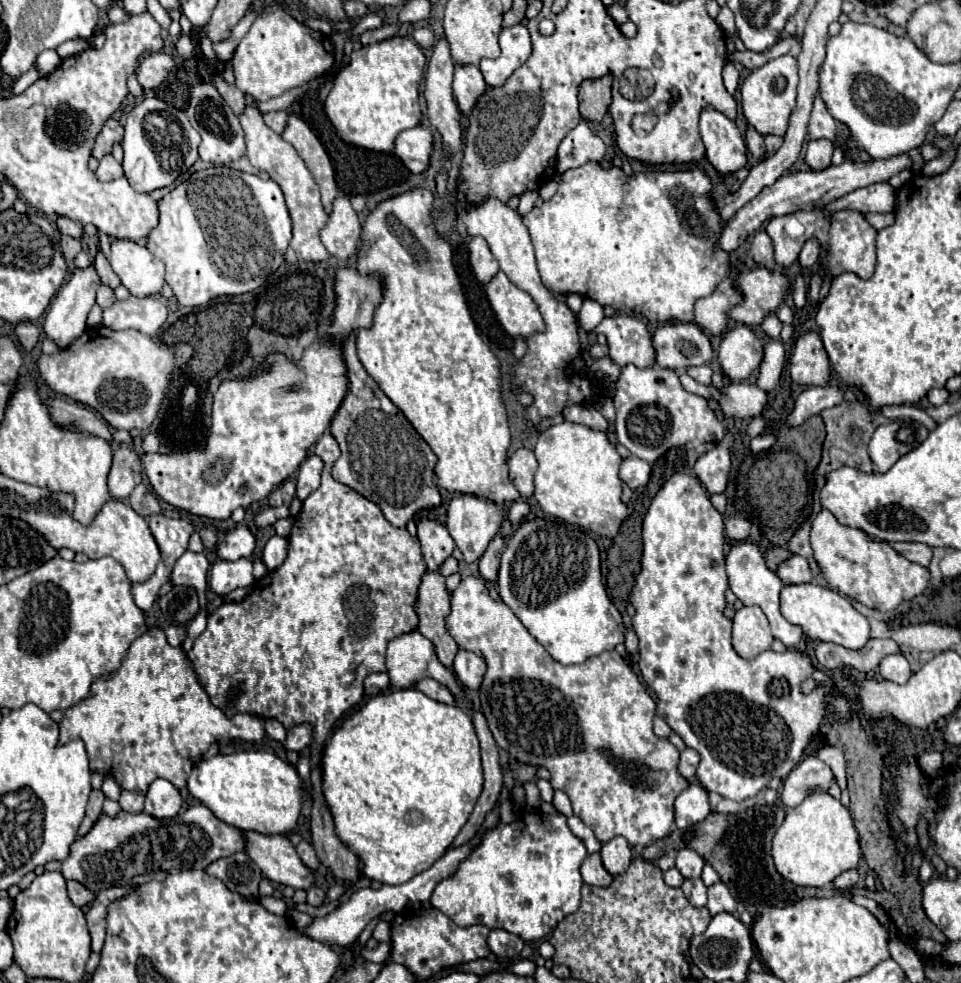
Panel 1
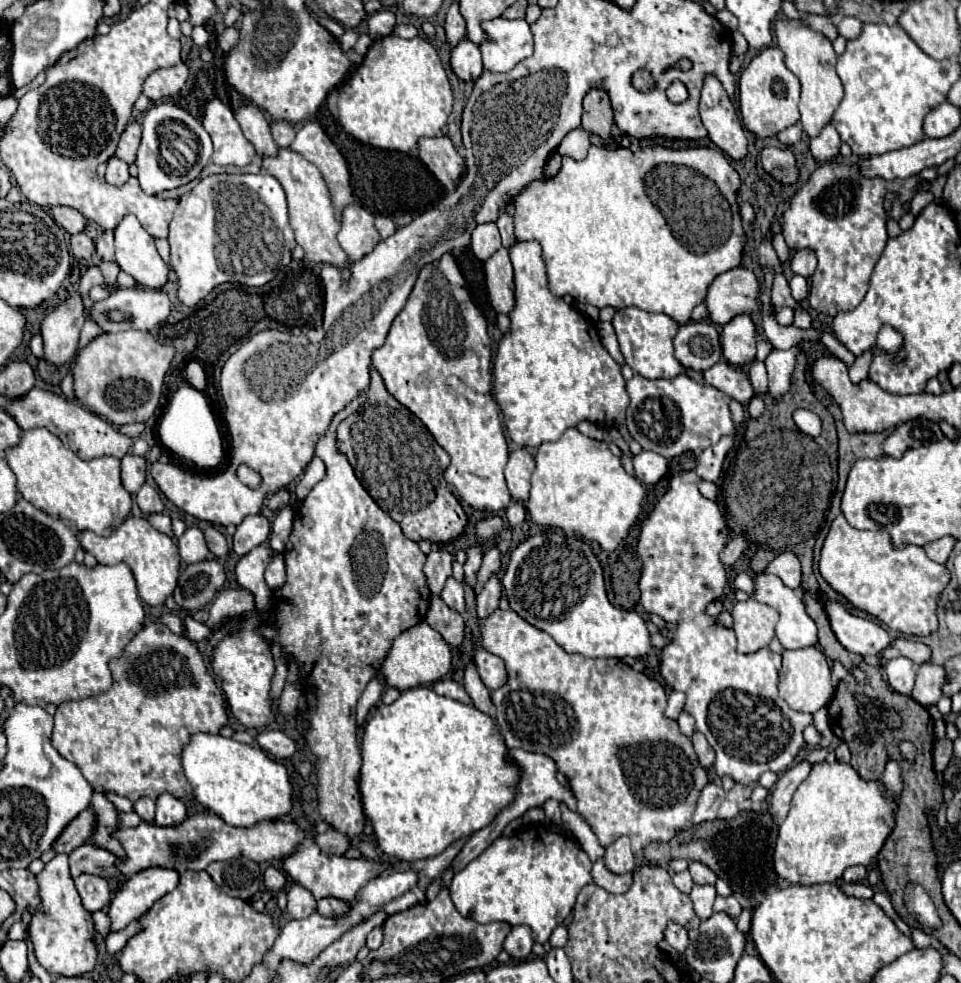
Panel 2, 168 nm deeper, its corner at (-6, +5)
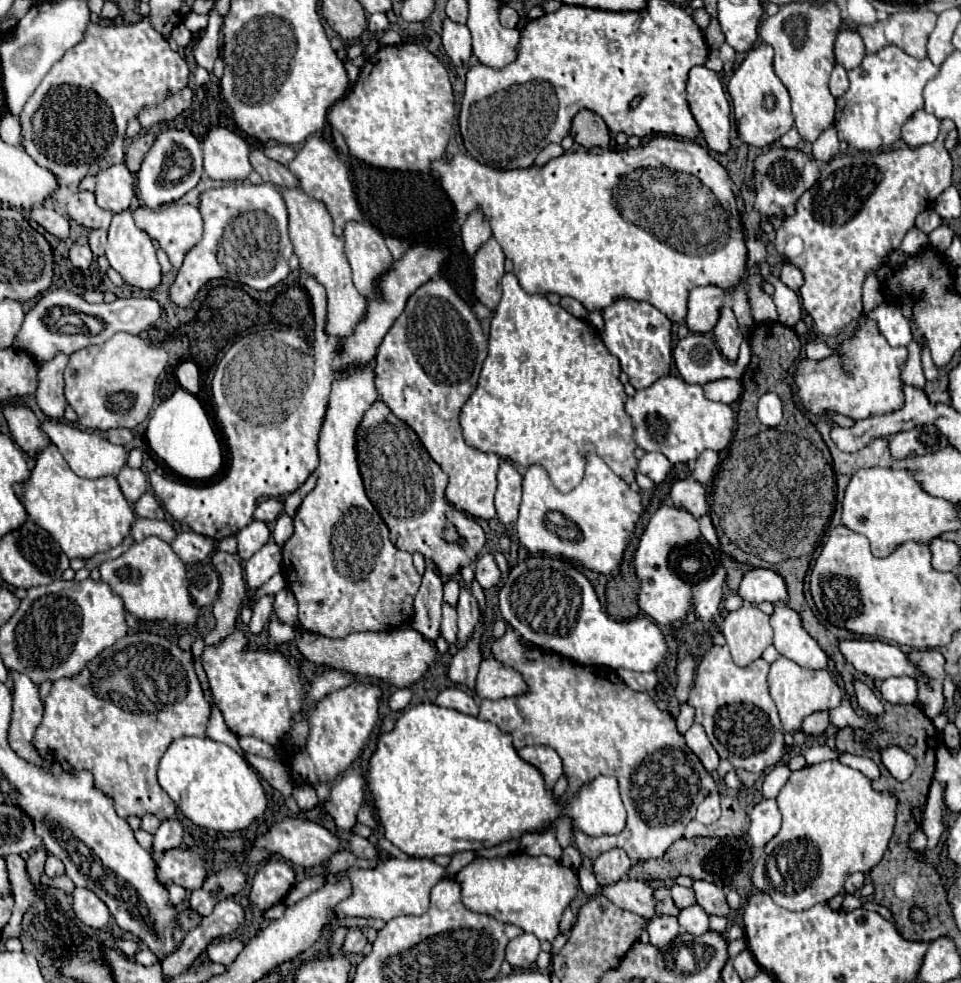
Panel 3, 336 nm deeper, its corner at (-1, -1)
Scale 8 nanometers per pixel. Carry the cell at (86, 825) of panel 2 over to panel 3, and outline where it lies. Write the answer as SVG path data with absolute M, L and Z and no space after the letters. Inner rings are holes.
M39 847L37 853L33 853L33 855L29 857L29 861L27 861L29 879L33 881L33 885L39 885L39 881L41 881L41 875L43 875L43 873L39 873L39 871L43 871L43 863L45 863L45 857L47 857L47 855L49 855L49 853L45 851L45 847Z

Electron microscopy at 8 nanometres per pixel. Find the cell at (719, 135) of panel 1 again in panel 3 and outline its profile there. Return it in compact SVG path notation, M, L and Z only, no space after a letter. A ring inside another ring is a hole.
M705 65L693 67L689 71L689 79L687 79L687 103L689 103L689 109L691 109L697 125L701 127L701 131L705 135L709 149L713 149L717 153L727 153L729 151L729 129L731 129L731 121L729 121L731 107L725 97L719 73L707 69Z

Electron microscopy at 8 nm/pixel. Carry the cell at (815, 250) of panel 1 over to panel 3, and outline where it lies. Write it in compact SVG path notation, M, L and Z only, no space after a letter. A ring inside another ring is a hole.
M785 263L785 265L783 265L779 279L781 279L789 289L793 289L793 291L799 291L799 287L803 285L803 273L801 273L795 265L791 265L791 263Z

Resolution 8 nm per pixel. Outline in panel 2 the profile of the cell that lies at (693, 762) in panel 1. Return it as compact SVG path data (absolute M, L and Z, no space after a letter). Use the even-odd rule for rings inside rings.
M694 733L692 735L692 743L694 743L694 753L698 755L698 761L702 763L704 769L710 769L714 763L714 749L708 745L706 737L702 733Z

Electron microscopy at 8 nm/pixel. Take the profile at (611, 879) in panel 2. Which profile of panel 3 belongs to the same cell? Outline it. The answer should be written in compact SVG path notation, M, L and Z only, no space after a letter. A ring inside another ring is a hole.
M621 879L609 887L603 887L603 895L617 907L645 917L647 921L657 917L657 899L651 885L635 879Z

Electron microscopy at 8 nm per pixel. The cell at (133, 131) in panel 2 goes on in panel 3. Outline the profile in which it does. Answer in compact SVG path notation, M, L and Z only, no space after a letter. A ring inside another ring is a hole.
M147 131L143 135L139 135L139 139L135 139L129 149L127 149L127 155L125 155L125 165L129 167L131 173L137 173L139 167L141 167L141 161L145 157L145 153L149 151L149 145L153 145L155 141L155 133L153 131Z

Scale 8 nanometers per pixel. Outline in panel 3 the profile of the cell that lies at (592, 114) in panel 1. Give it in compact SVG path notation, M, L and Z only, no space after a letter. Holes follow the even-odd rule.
M587 109L575 115L573 125L571 125L571 137L585 149L609 147L609 141L611 141L605 121L597 113L587 111Z

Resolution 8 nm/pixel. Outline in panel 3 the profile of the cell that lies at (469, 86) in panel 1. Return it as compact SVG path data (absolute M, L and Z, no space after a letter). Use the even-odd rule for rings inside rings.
M449 17L443 19L443 47L449 55L449 59L453 61L453 65L465 65L469 63L471 57L471 33L467 29L467 25L455 23Z

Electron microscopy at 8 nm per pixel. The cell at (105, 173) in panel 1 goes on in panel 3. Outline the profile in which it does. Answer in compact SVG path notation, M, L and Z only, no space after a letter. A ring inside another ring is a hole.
M125 163L103 169L97 175L95 199L101 209L109 209L115 213L123 211L131 205L135 195L135 177L133 173L129 173L129 169L125 169Z

